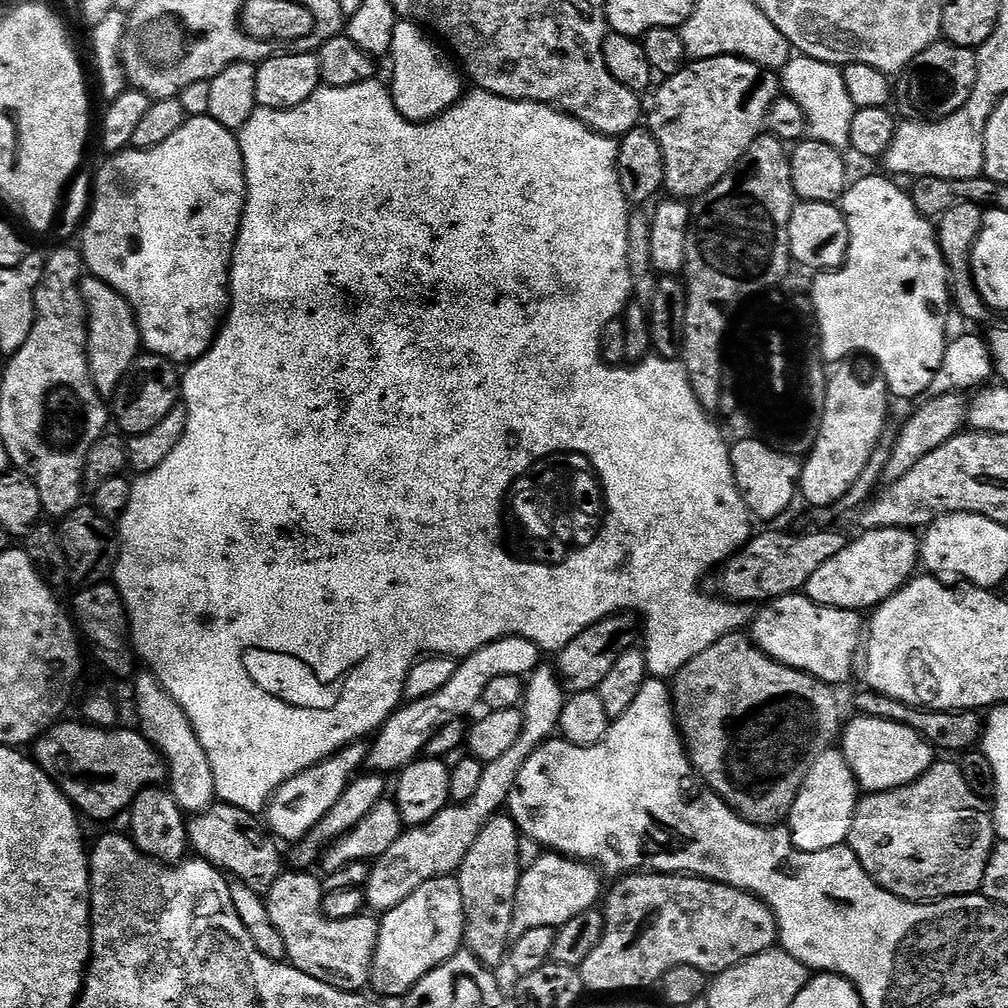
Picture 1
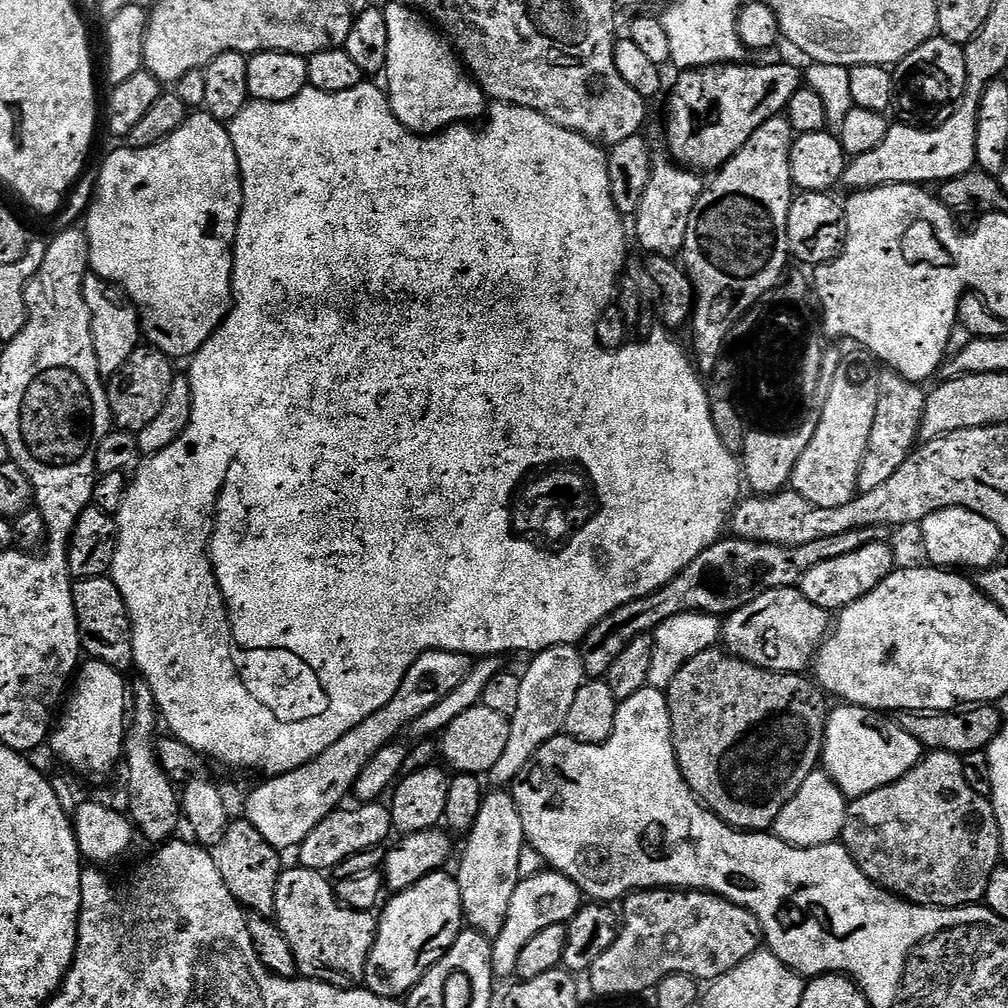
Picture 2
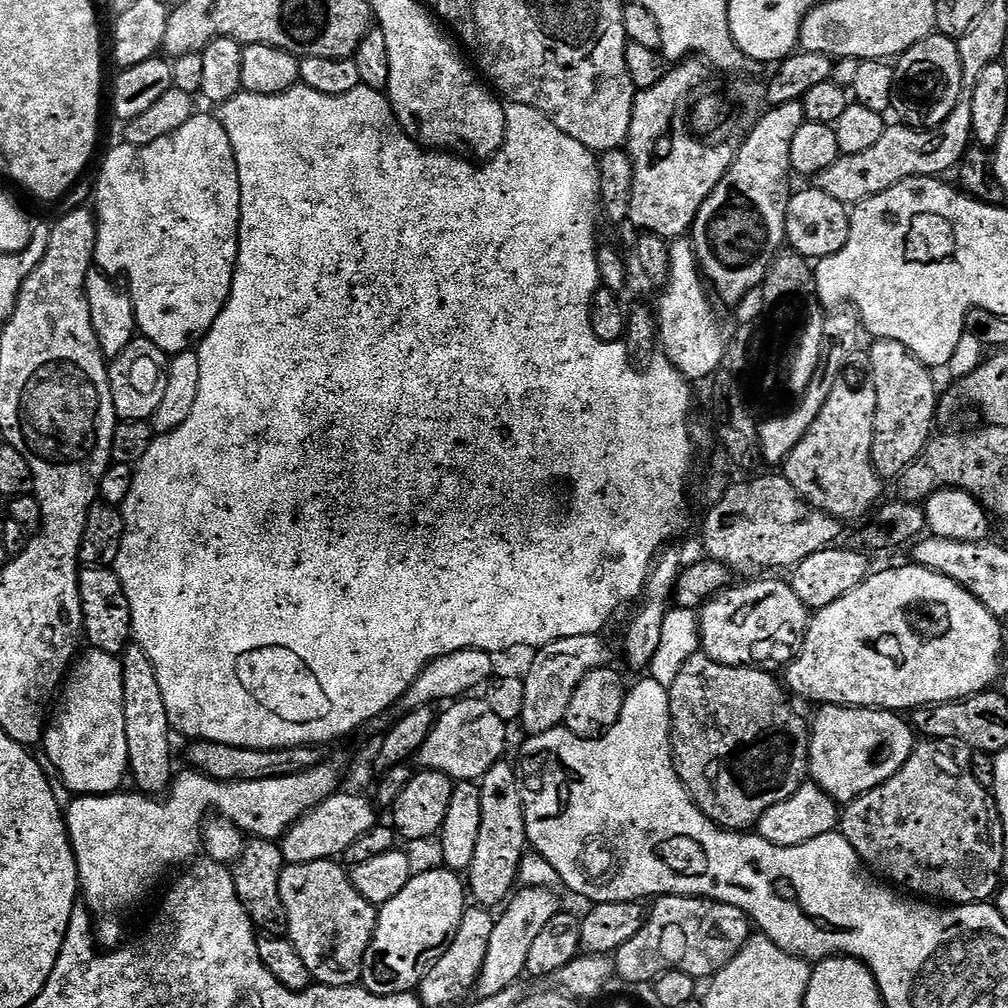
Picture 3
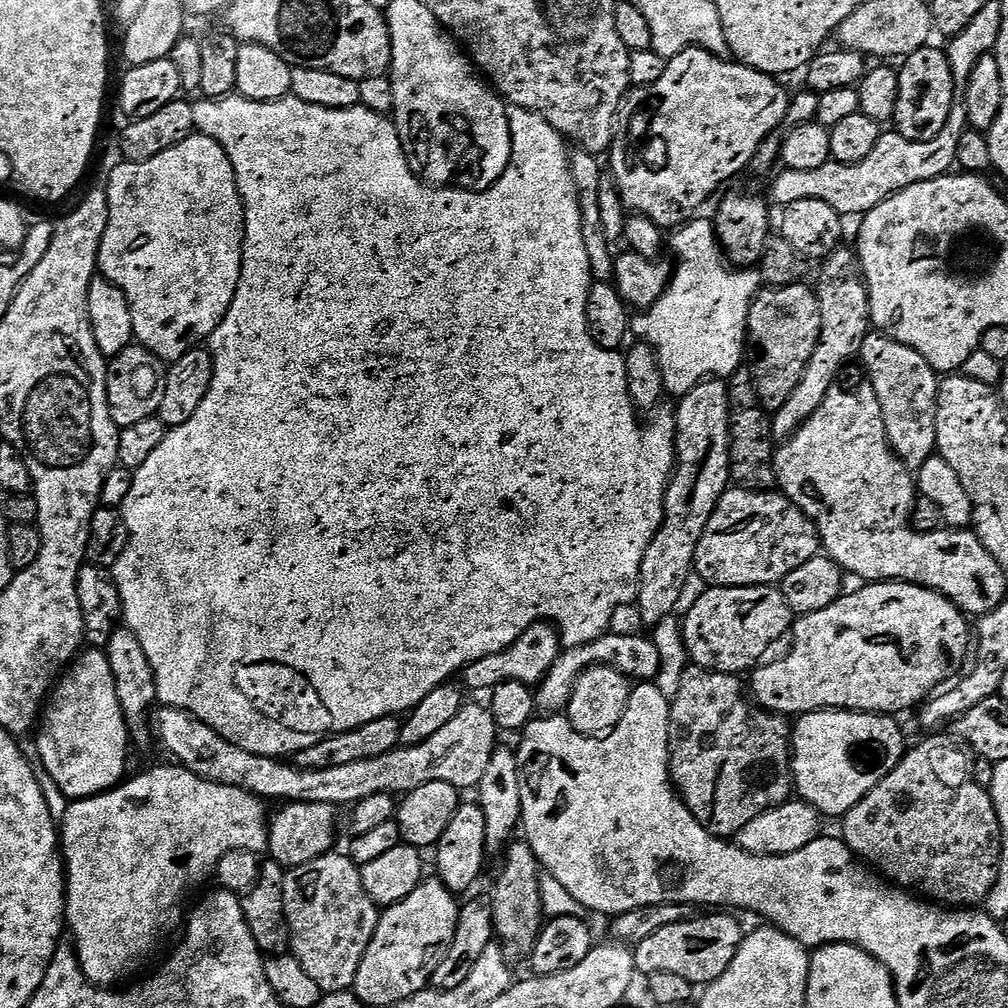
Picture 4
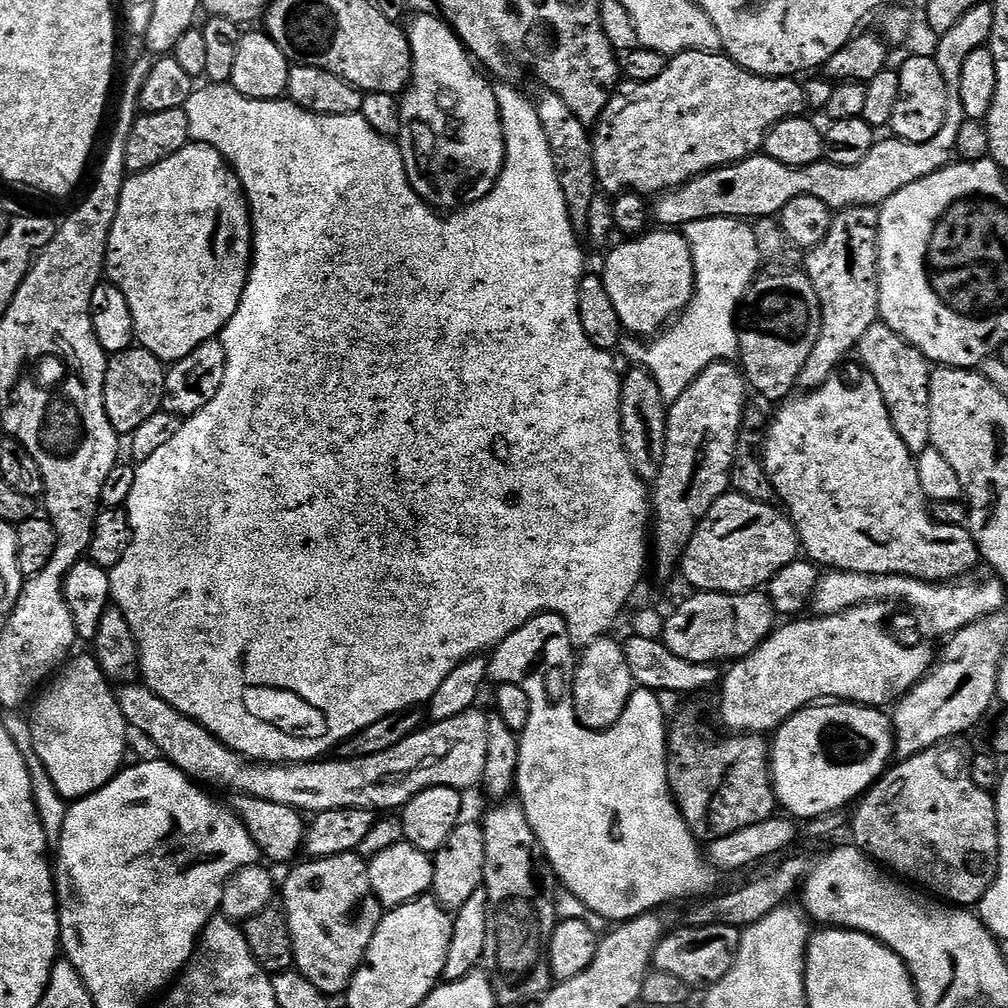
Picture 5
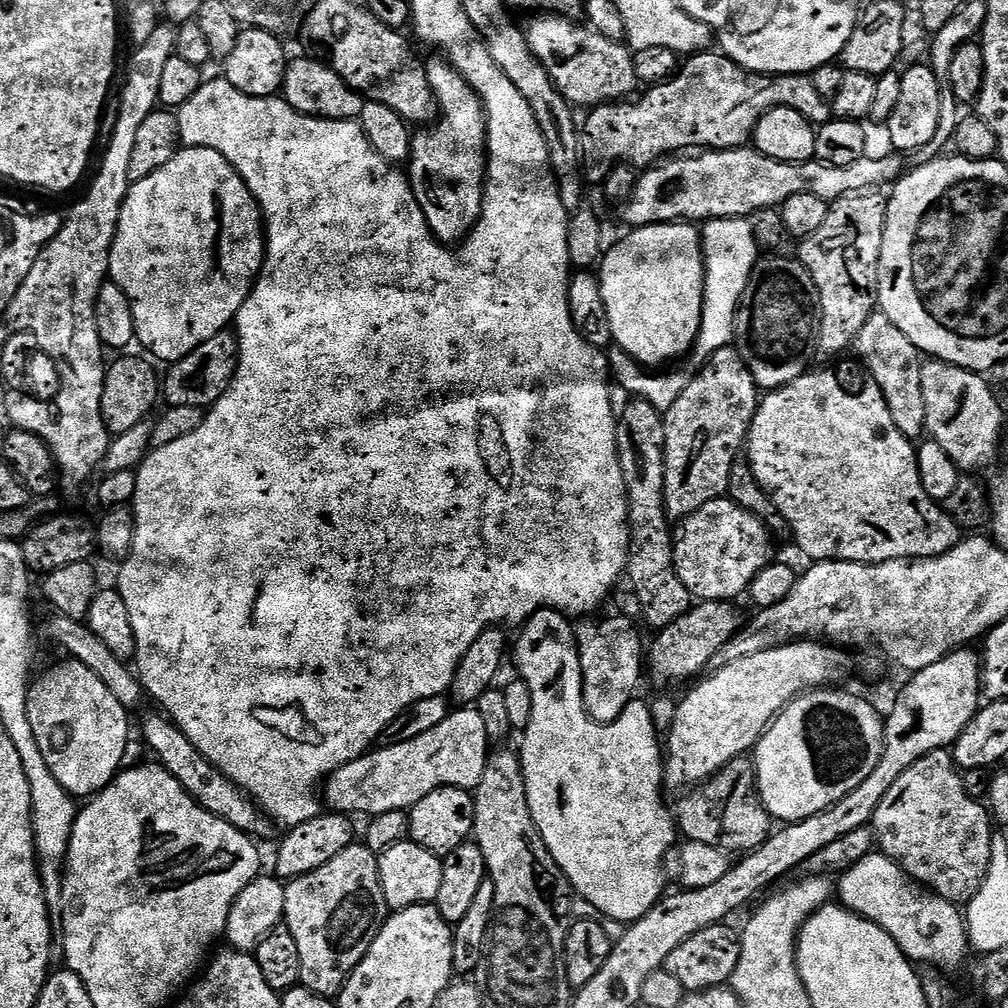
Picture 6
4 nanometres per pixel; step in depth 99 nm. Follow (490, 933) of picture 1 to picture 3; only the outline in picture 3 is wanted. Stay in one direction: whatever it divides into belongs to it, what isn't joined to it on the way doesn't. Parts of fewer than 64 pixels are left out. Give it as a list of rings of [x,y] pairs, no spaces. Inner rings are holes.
[[[507,762],[496,764],[479,781],[482,798],[482,828],[478,830],[478,846],[474,849],[474,860],[466,873],[466,888],[477,905],[489,910],[495,904],[503,905],[517,887],[516,875],[524,860],[524,848],[529,847],[524,817],[524,793],[517,769]]]

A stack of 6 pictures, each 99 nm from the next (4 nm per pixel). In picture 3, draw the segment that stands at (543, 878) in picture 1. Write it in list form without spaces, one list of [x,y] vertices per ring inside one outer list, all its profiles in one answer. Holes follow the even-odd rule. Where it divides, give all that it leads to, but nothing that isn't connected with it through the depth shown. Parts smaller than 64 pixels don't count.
[[[522,888],[507,901],[503,909],[505,912],[498,916],[494,930],[488,935],[484,964],[480,967],[479,977],[474,985],[477,997],[498,994],[517,983],[521,979],[520,975],[522,977],[525,975],[530,945],[534,943],[534,938],[538,938],[538,933],[545,928],[546,922],[550,922],[550,918],[554,918],[556,913],[561,911],[562,904],[556,901],[556,896],[550,889]]]

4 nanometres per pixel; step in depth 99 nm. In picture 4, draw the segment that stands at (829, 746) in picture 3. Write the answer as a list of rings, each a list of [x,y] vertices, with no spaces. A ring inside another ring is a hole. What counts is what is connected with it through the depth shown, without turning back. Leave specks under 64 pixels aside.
[[[821,710],[806,712],[795,721],[792,729],[792,779],[799,799],[814,806],[825,817],[842,818],[904,757],[904,732],[893,717],[879,712],[849,712],[847,710]]]

